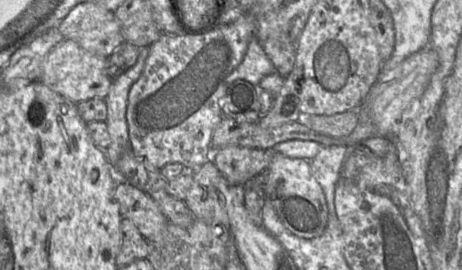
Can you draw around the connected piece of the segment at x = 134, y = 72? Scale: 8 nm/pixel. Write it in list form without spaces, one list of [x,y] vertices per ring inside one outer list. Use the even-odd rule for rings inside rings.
[[[150,46],[140,48],[137,62],[127,71],[113,79],[107,96],[107,129],[111,143],[105,150],[107,160],[113,168],[121,155],[129,148],[129,133],[126,120],[128,95],[131,86],[142,74]]]

